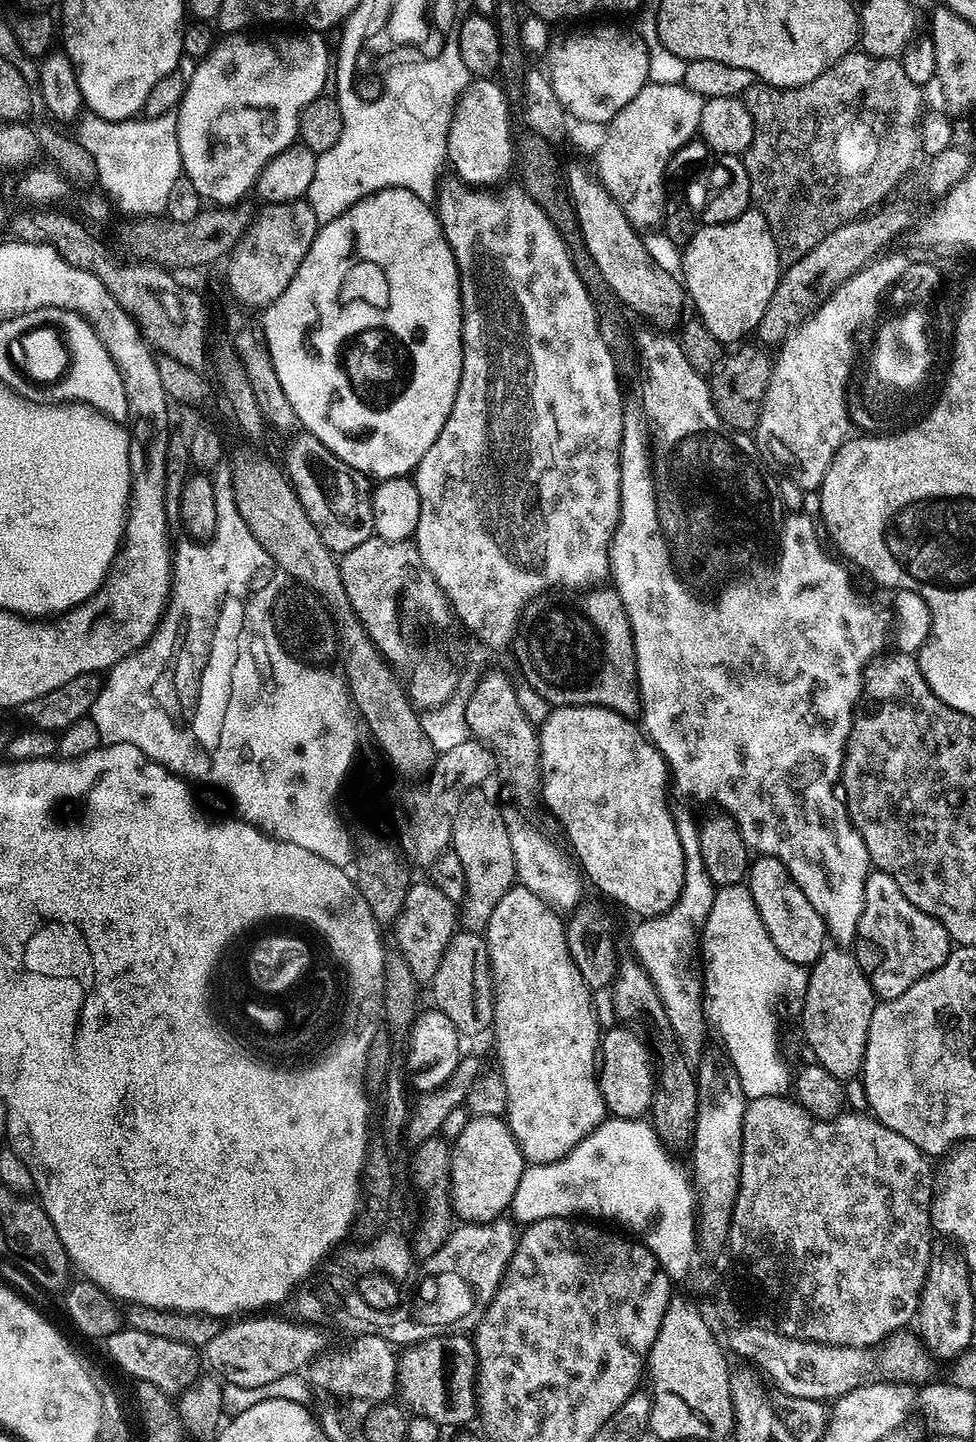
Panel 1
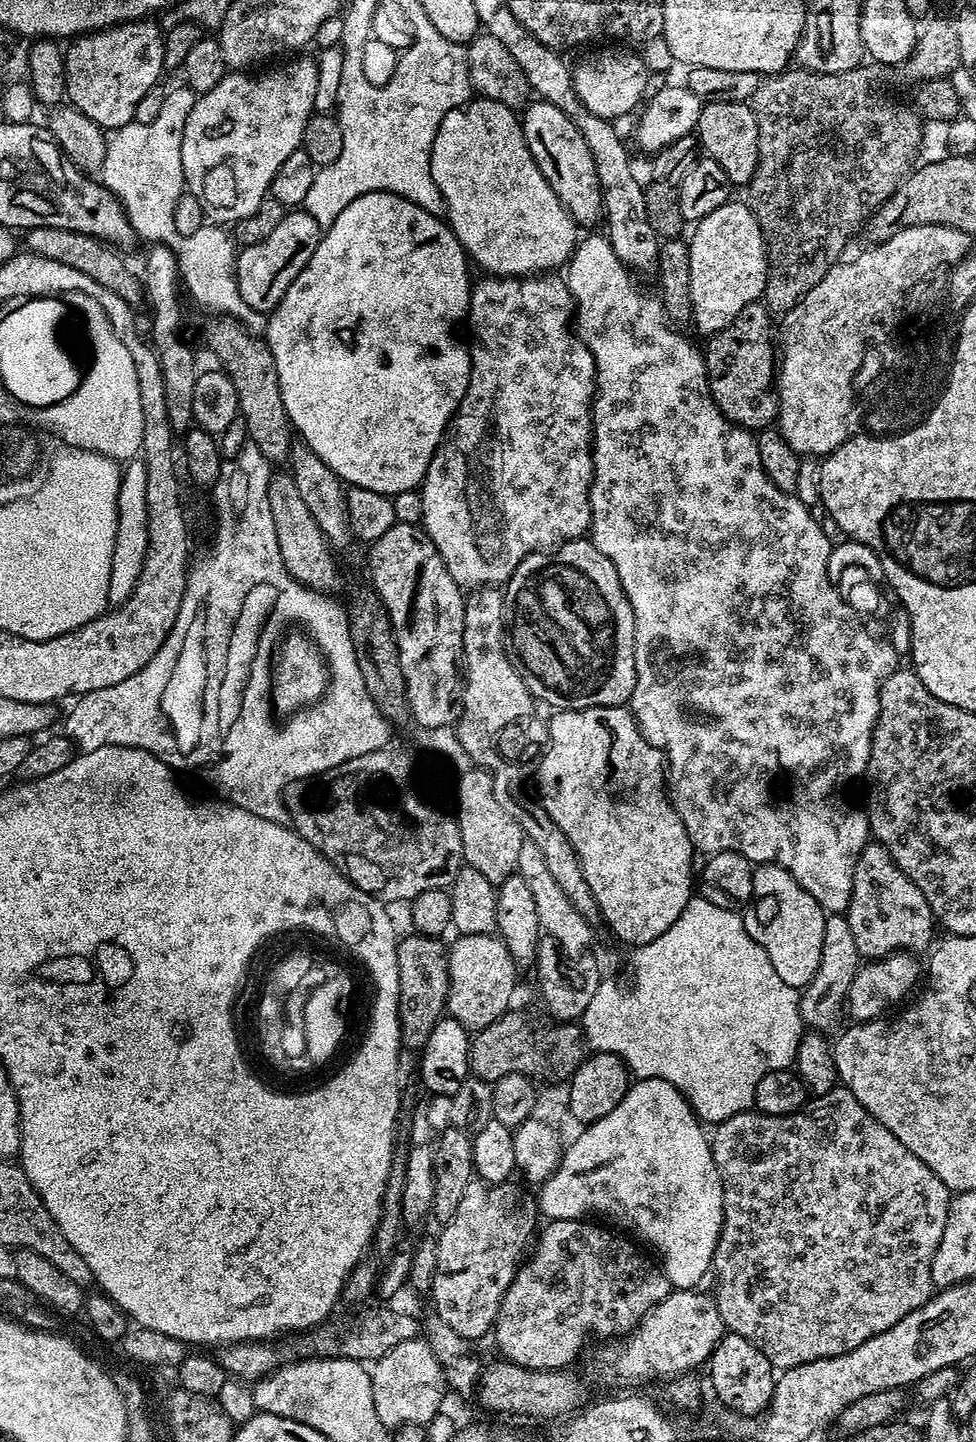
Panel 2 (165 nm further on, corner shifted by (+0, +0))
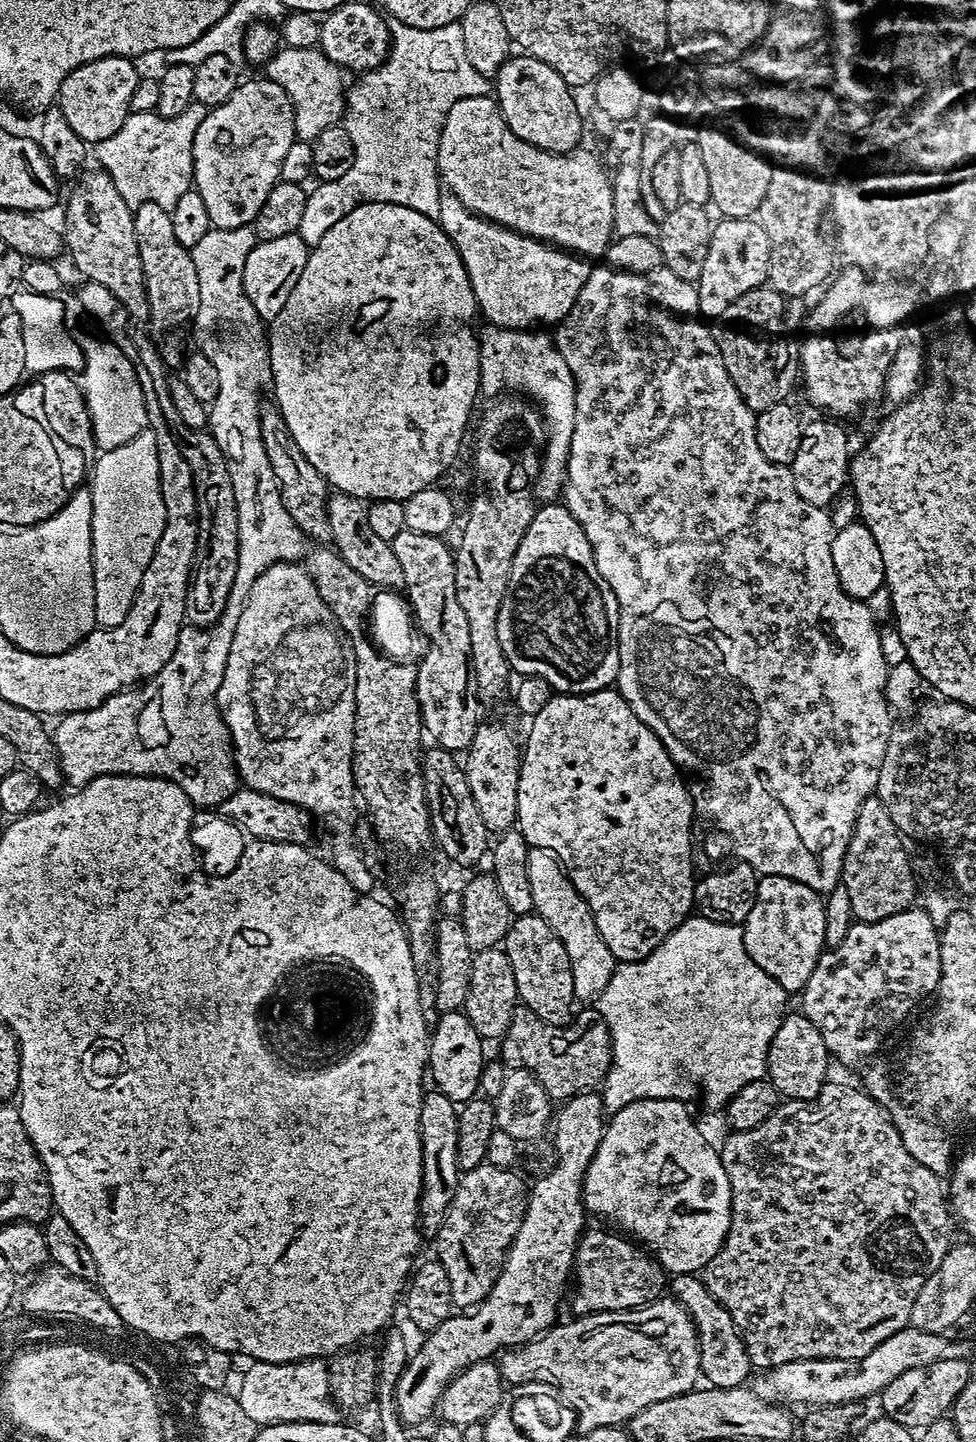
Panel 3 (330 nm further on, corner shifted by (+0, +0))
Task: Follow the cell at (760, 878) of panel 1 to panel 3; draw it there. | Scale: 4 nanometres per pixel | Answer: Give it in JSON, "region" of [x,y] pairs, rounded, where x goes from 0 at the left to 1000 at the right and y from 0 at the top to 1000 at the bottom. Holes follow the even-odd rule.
{"region":[[[779,607],[775,614],[775,622],[766,630],[766,635],[761,636],[762,655],[781,673],[797,681],[809,689],[823,689],[830,675],[834,675],[834,670],[838,667],[841,660],[845,660],[844,648],[846,648],[846,634],[844,624],[841,619],[830,617],[822,612],[814,612],[809,609],[800,607]]]}

